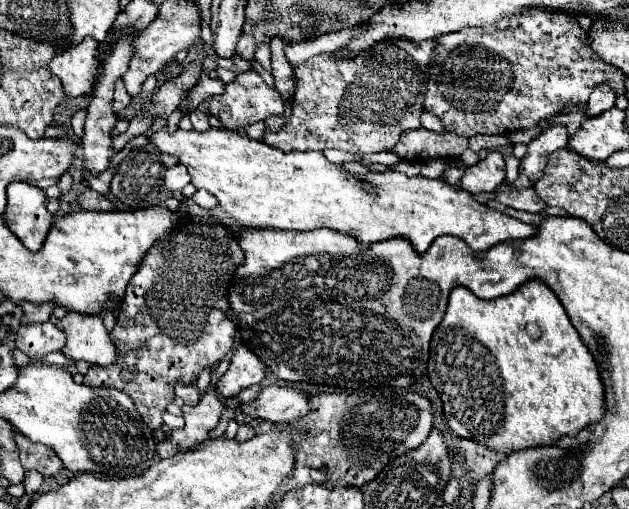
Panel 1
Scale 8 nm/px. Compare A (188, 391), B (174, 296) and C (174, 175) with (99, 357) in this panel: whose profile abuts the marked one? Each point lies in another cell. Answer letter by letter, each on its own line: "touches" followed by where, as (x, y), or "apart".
A: apart
B: touches (113, 358)
C: apart

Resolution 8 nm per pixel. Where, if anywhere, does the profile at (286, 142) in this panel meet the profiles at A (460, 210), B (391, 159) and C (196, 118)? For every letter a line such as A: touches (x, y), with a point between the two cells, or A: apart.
A: touches (290, 149)
B: touches (376, 152)
C: apart

